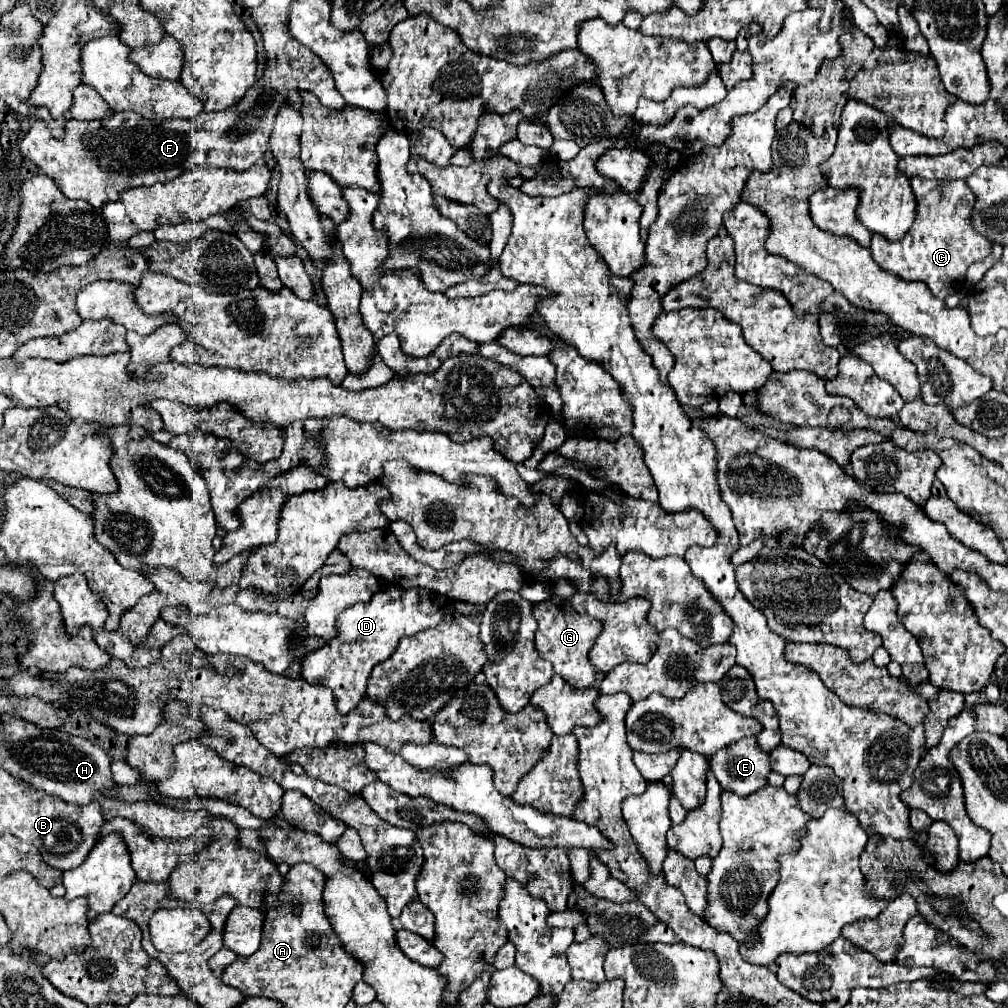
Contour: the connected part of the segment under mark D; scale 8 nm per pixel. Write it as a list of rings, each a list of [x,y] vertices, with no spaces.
[[[396,585],[376,592],[370,602],[354,604],[338,616],[338,636],[302,660],[302,678],[308,684],[330,688],[338,698],[338,710],[342,714],[352,712],[366,698],[372,668],[398,648],[400,638],[434,628],[444,616],[444,604],[444,596],[428,588],[404,589]]]

